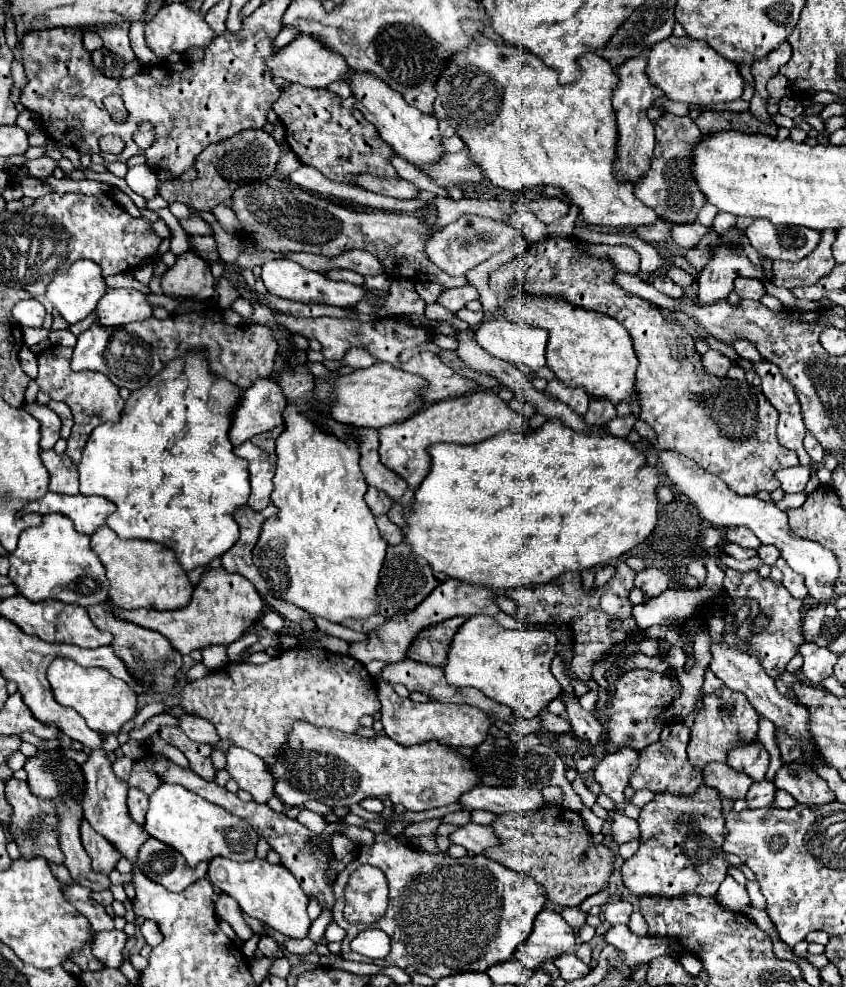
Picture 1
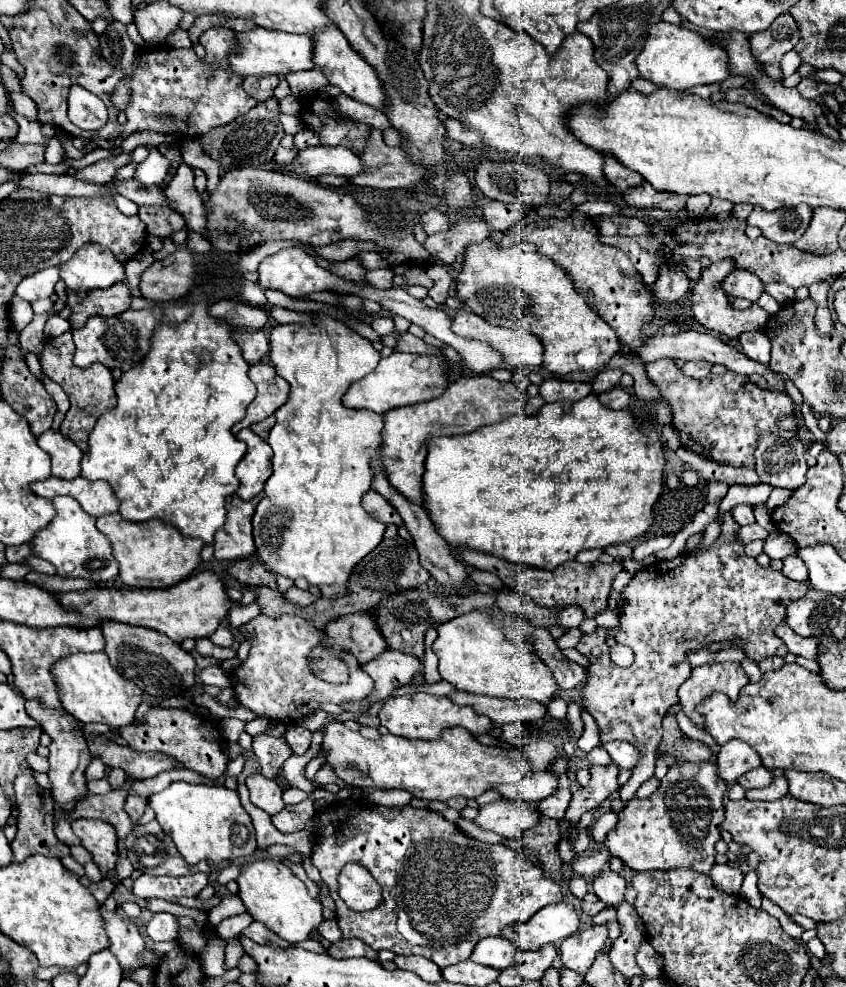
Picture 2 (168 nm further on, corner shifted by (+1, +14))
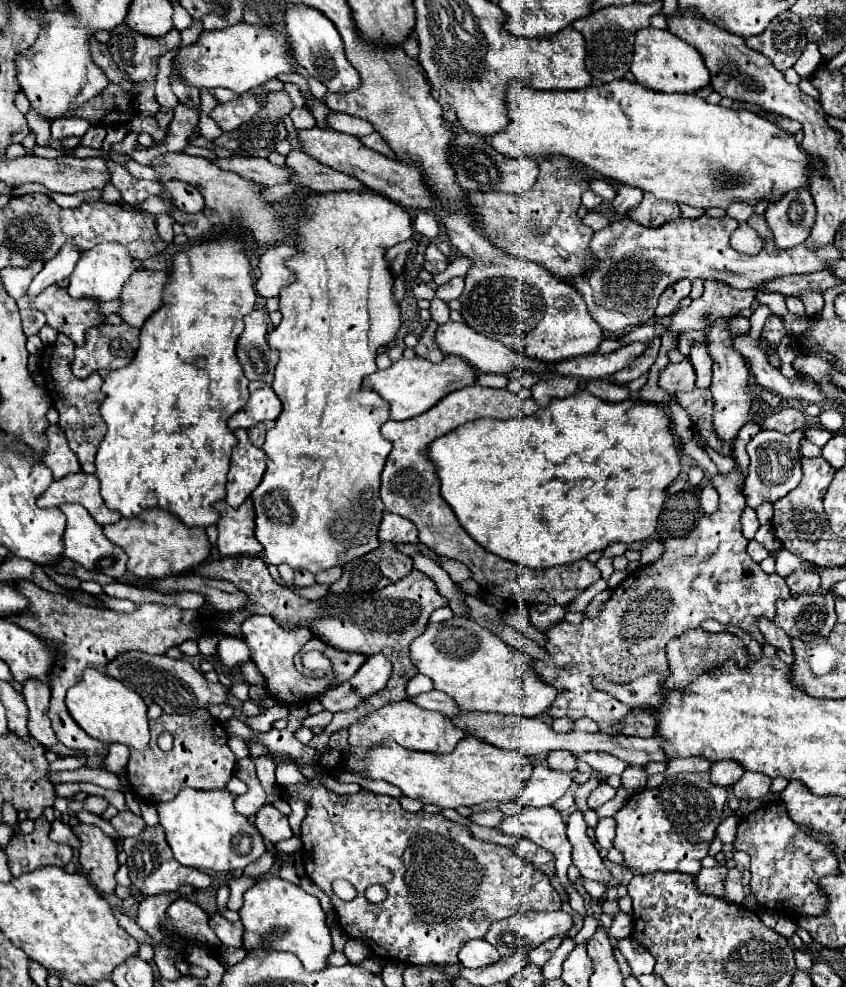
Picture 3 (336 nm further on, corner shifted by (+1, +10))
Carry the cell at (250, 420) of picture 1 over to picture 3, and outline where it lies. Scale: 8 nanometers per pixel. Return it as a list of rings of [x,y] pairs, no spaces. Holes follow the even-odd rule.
[[[251,382],[249,392],[251,394],[247,404],[239,412],[235,412],[235,416],[231,416],[227,422],[231,430],[237,430],[237,428],[247,430],[259,422],[275,420],[281,414],[281,400],[277,398],[271,386],[263,382]]]

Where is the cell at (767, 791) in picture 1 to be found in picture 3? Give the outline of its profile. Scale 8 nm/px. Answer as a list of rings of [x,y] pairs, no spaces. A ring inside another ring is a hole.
[[[745,772],[741,780],[733,786],[733,794],[739,800],[753,800],[753,798],[763,798],[769,794],[769,776],[761,776],[759,772]]]

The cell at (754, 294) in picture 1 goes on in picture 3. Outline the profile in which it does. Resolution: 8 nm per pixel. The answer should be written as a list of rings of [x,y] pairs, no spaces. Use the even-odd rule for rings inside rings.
[[[707,280],[705,292],[701,298],[693,300],[691,306],[679,308],[671,316],[671,332],[683,334],[689,330],[705,332],[713,326],[717,318],[733,318],[741,310],[751,308],[755,300],[755,290],[735,290],[727,284],[717,284]]]

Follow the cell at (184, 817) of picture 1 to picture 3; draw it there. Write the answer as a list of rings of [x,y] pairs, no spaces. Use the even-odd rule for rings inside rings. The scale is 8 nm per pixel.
[[[183,788],[175,800],[157,804],[157,812],[159,824],[165,828],[165,838],[181,866],[205,872],[243,870],[267,850],[257,828],[245,816],[237,814],[229,790],[195,792],[191,788]]]

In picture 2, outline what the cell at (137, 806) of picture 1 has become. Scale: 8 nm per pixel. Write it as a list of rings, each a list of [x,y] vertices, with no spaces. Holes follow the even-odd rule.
[[[129,794],[129,796],[127,796],[127,802],[125,802],[125,812],[131,816],[133,822],[137,822],[137,820],[143,816],[145,806],[147,806],[147,800],[145,800],[143,796]]]

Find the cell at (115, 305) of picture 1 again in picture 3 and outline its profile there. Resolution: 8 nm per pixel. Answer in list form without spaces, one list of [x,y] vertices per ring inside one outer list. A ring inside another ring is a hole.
[[[57,284],[45,288],[35,298],[21,298],[17,300],[19,308],[35,308],[41,310],[47,318],[47,324],[65,334],[75,342],[75,346],[81,346],[85,342],[85,330],[91,326],[99,326],[103,322],[103,316],[97,312],[99,304],[93,304],[91,300],[77,300],[69,296],[67,288],[59,288]]]

